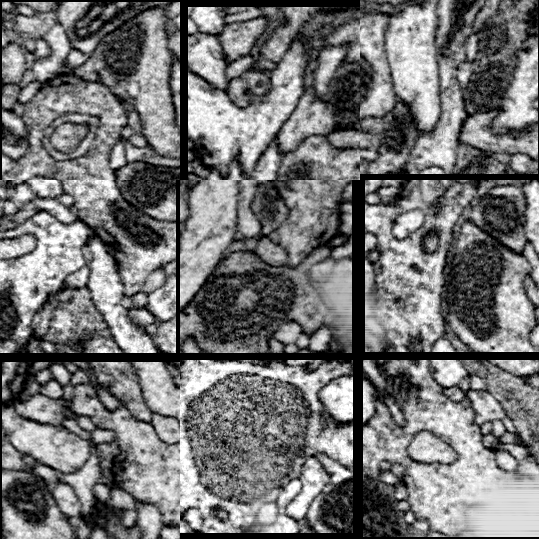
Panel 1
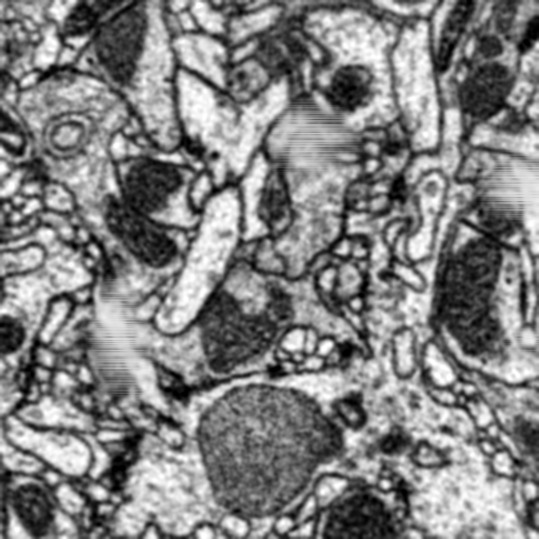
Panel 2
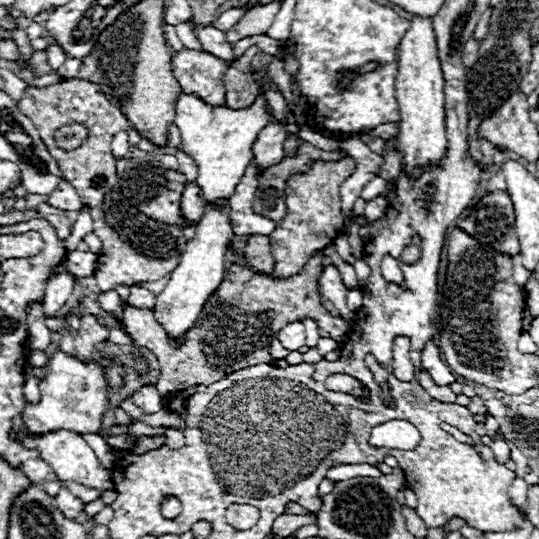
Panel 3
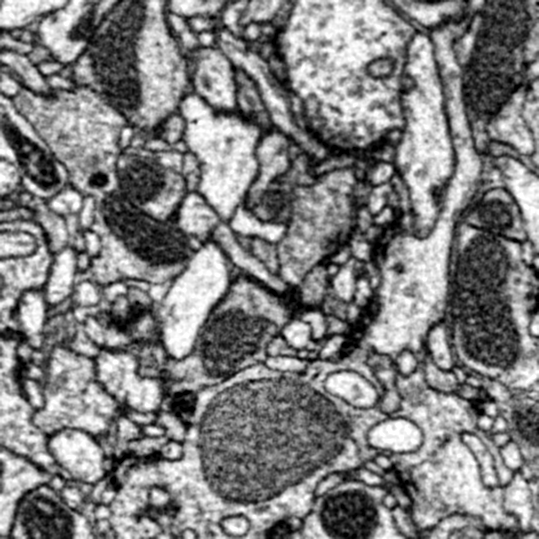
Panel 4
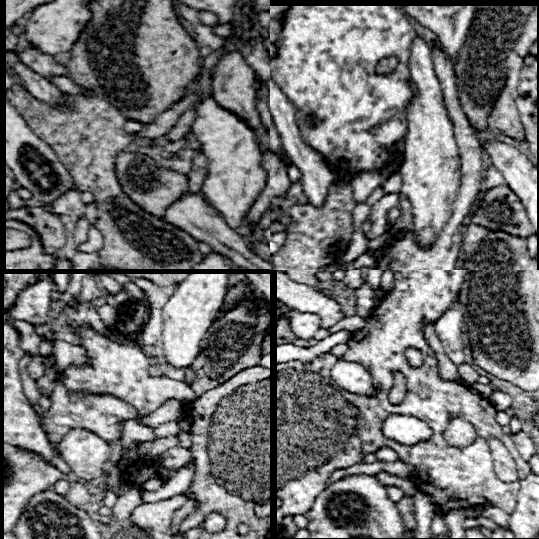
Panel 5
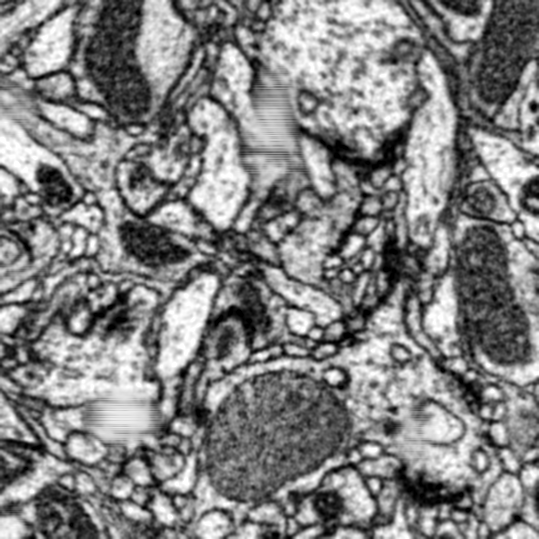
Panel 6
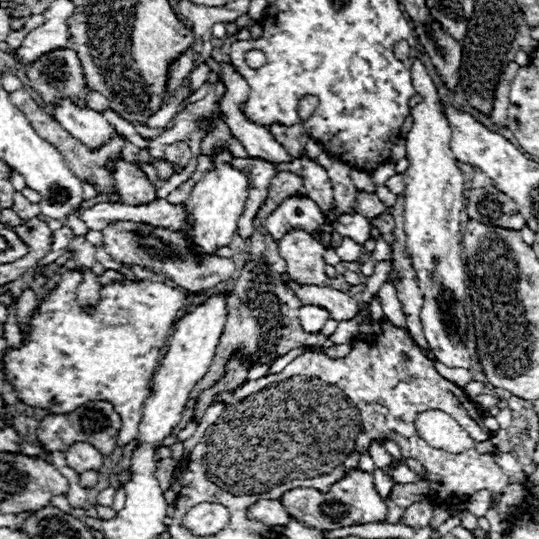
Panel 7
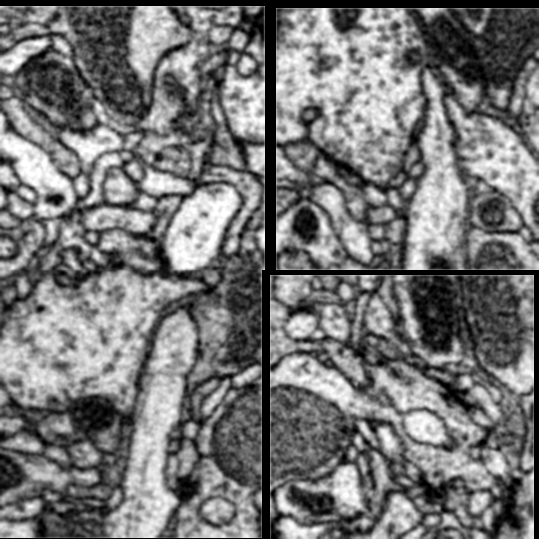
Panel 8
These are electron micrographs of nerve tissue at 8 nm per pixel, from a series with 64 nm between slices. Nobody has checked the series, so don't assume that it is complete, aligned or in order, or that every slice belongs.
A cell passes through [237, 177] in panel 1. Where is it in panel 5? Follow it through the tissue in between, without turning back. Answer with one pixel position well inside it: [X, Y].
[197, 302]

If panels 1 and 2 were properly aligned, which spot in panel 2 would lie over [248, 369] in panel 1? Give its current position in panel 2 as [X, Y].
[255, 382]

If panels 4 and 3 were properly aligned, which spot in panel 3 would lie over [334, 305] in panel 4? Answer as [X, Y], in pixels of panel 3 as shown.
[327, 304]

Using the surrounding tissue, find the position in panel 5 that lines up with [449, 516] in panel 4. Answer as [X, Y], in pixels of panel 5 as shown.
[464, 510]

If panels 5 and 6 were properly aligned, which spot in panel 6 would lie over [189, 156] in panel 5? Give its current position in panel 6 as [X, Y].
[182, 155]

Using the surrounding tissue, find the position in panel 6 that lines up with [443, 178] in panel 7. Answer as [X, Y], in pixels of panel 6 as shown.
[441, 173]

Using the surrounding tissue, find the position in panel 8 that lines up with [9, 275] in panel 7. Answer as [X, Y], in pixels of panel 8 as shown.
[3, 270]

